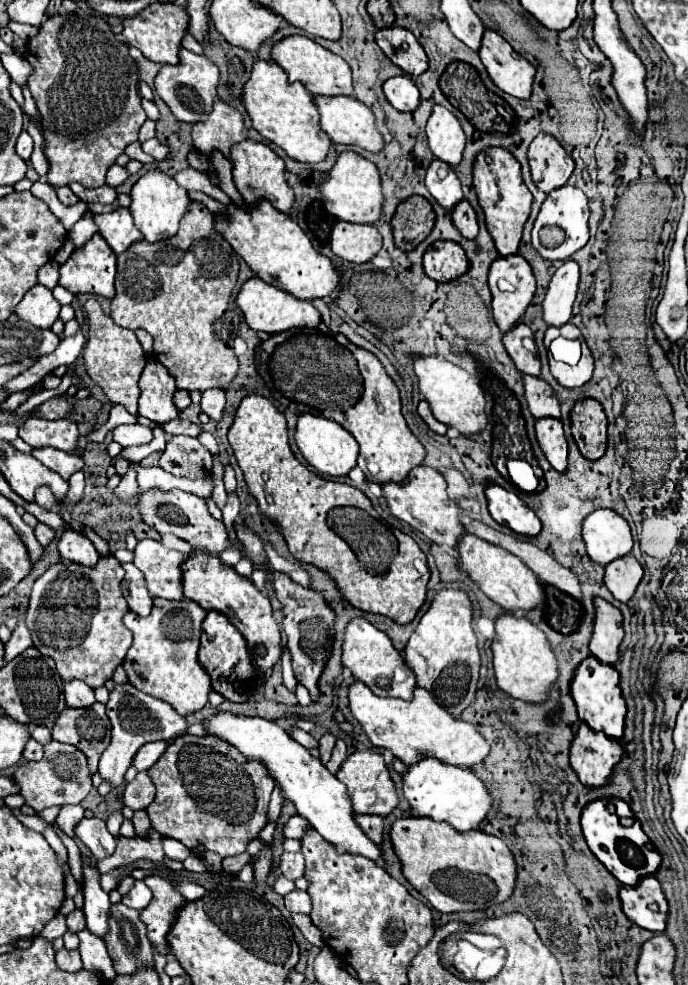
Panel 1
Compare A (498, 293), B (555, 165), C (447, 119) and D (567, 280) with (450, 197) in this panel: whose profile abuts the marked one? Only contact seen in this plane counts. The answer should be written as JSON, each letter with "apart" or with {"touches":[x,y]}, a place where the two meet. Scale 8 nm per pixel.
{"A":"apart","B":"apart","C":{"touches":[445,162]},"D":"apart"}

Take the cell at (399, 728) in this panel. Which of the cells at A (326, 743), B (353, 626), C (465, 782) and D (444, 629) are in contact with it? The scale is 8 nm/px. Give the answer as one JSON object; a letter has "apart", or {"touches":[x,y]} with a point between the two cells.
{"A":"apart","B":{"touches":[386,696]},"C":{"touches":[440,760]},"D":{"touches":[436,701]}}

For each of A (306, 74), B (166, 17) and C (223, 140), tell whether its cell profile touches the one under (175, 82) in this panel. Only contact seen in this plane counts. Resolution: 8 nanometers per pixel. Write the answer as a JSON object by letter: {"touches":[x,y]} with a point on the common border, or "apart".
{"A":"apart","B":{"touches":[178,59]},"C":{"touches":[208,113]}}

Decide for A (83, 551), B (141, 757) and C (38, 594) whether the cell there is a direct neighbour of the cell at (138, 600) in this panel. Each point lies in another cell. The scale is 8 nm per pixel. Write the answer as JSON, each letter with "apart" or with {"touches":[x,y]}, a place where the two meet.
{"A":"apart","B":"apart","C":{"touches":[122,588]}}

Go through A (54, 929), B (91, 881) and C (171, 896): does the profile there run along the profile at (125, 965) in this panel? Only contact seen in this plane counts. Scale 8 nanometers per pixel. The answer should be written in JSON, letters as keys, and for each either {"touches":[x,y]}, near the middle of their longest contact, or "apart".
{"A":"apart","B":{"touches":[107,921]},"C":{"touches":[146,929]}}

